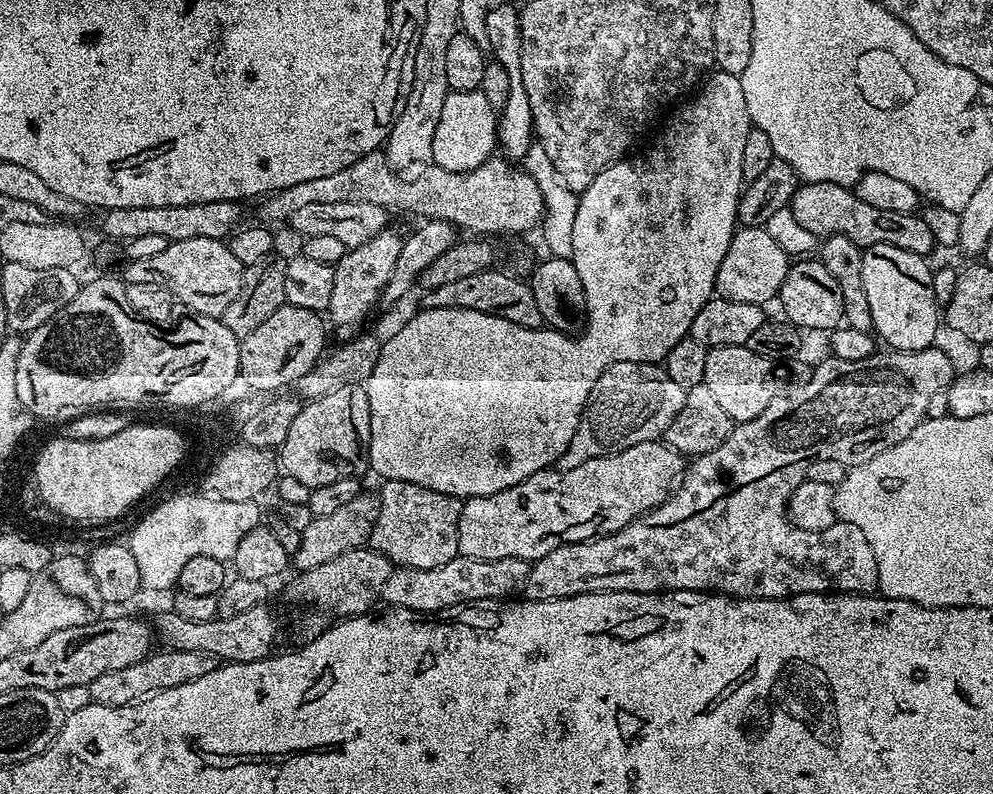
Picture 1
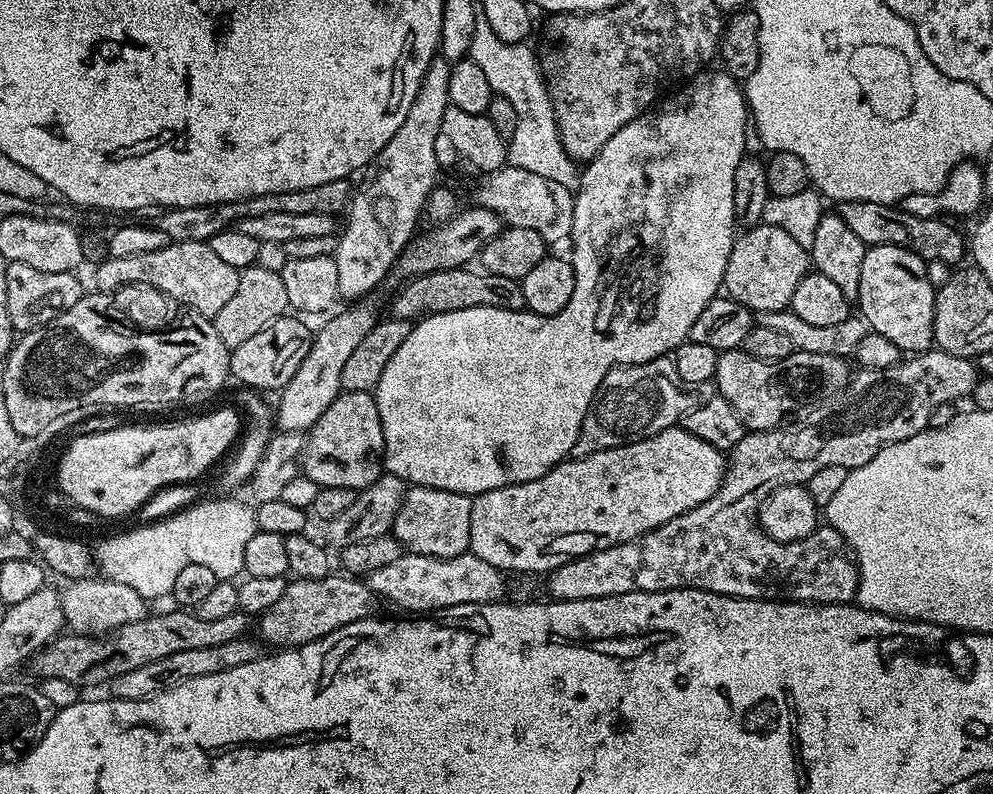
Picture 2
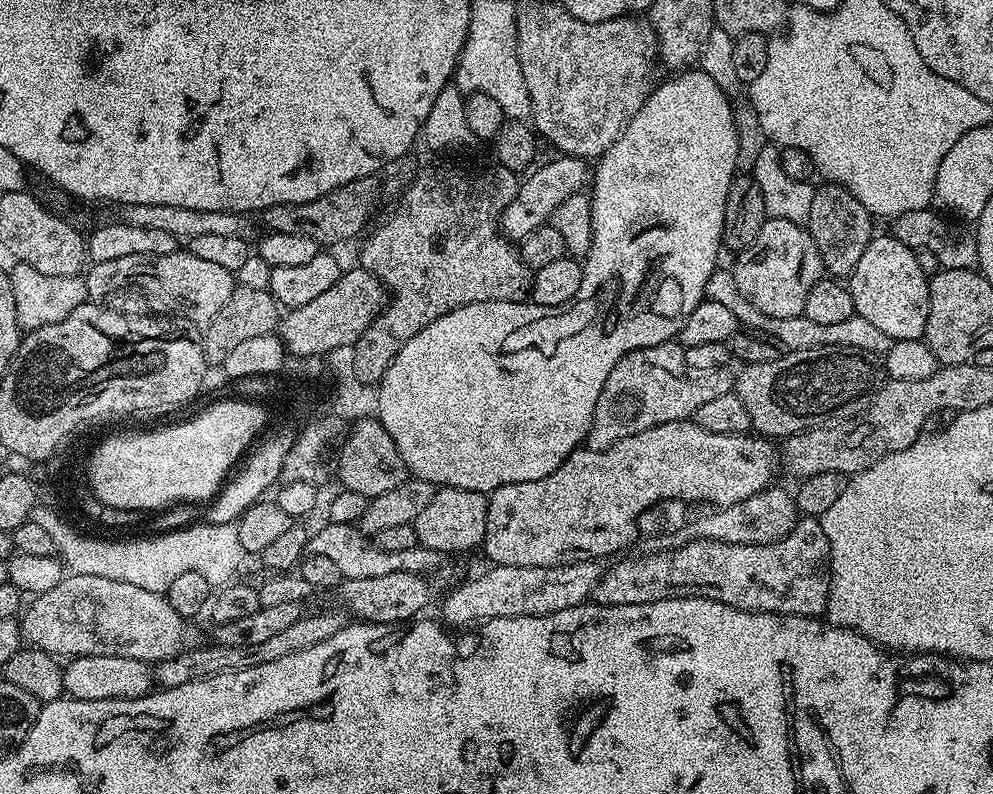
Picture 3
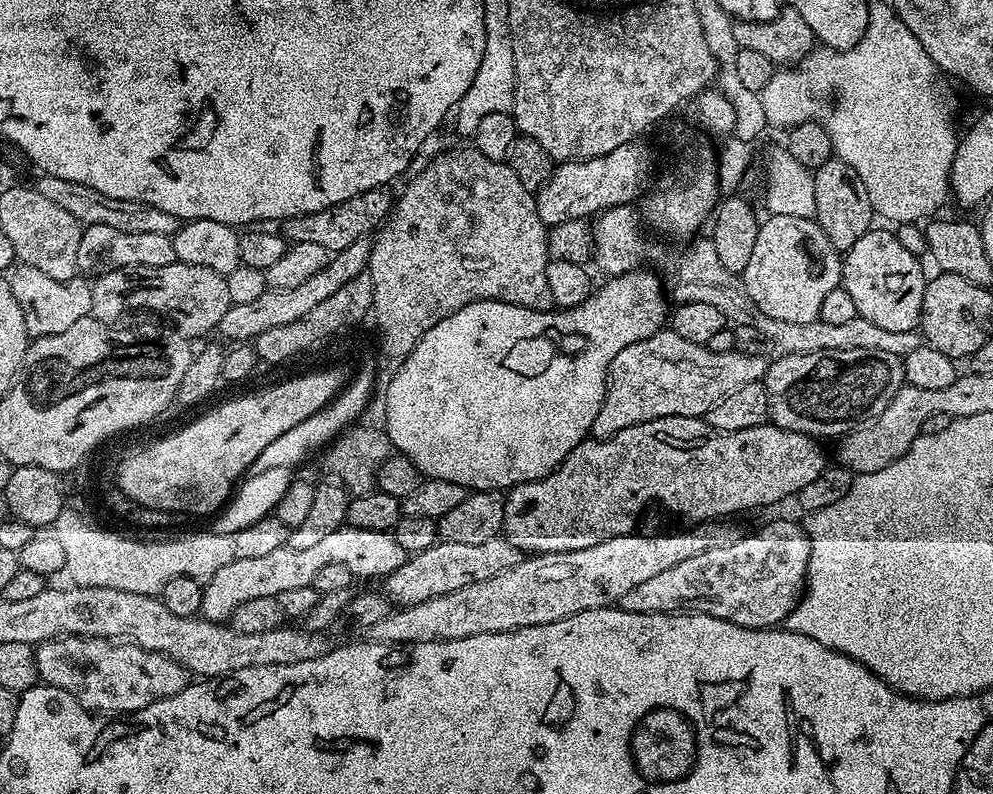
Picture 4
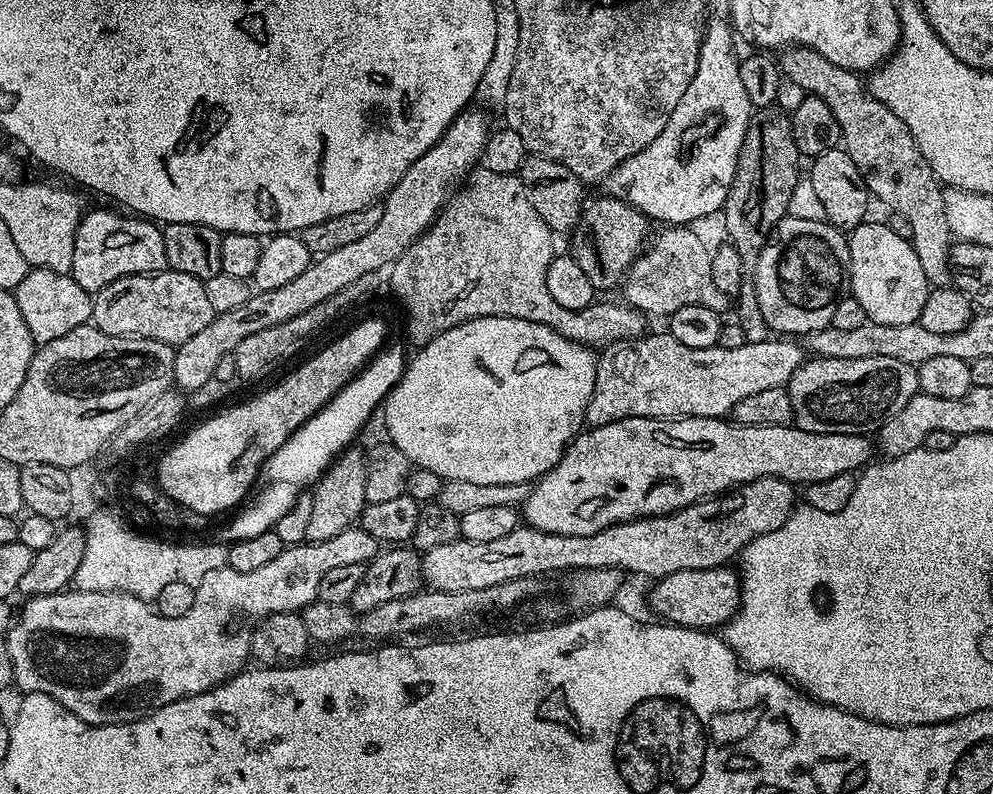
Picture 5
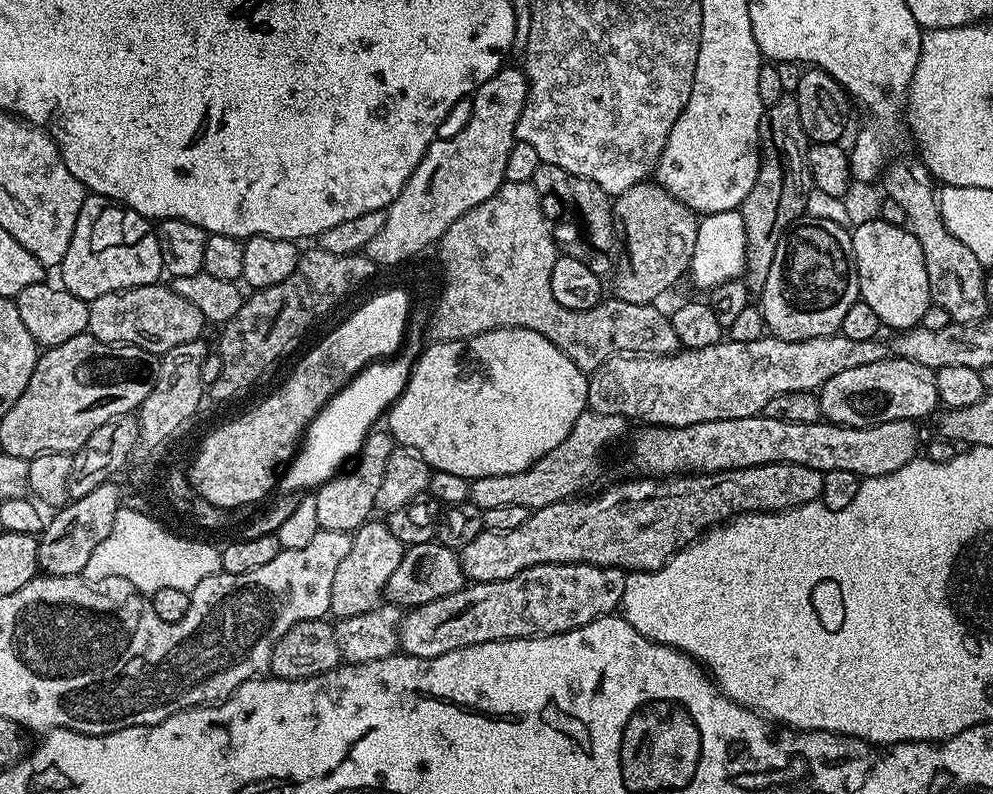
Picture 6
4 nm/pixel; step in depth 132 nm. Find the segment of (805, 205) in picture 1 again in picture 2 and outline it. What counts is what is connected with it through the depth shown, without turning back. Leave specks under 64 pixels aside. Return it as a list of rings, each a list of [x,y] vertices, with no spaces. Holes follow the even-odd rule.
[[[850,202],[839,209],[838,215],[862,238],[866,246],[885,244],[886,246],[898,246],[918,254],[925,262],[937,260],[956,266],[960,259],[966,256],[966,236],[959,232],[944,218],[927,220],[916,218],[913,214],[903,211],[900,206],[891,204],[879,204],[878,202]]]

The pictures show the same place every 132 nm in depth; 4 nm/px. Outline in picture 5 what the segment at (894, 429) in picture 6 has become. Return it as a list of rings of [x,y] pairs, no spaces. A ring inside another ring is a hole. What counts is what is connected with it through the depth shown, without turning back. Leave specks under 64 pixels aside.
[[[682,416],[679,418],[673,418],[670,420],[655,420],[654,418],[622,418],[618,422],[610,422],[606,426],[598,426],[597,428],[588,428],[587,430],[581,431],[580,435],[575,436],[572,439],[571,444],[569,444],[568,449],[564,451],[564,456],[558,461],[558,463],[551,468],[551,470],[541,476],[540,479],[531,487],[531,490],[528,493],[528,497],[524,499],[522,505],[522,520],[527,527],[537,528],[542,530],[546,534],[570,534],[571,536],[585,536],[586,534],[598,534],[598,530],[606,530],[610,526],[615,524],[621,524],[627,520],[641,520],[644,516],[669,516],[671,512],[676,512],[679,508],[685,508],[691,504],[696,503],[698,500],[703,500],[710,496],[719,496],[731,489],[738,488],[742,484],[749,484],[754,482],[758,478],[782,478],[783,480],[788,480],[794,486],[807,486],[813,484],[814,482],[822,482],[826,478],[834,478],[834,474],[846,474],[847,472],[855,473],[857,470],[863,469],[865,465],[873,459],[872,448],[874,452],[874,444],[872,444],[867,435],[859,436],[858,434],[814,434],[810,430],[802,430],[797,428],[792,424],[783,424],[782,426],[742,426],[737,424],[728,418],[721,418],[719,416]]]

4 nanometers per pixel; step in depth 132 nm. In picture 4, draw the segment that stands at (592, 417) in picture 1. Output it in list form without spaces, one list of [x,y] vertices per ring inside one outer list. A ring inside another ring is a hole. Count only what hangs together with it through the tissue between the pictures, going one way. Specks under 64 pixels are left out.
[[[670,330],[655,332],[642,342],[634,342],[626,346],[626,350],[618,353],[618,358],[608,366],[608,388],[604,392],[604,400],[600,403],[598,418],[594,418],[590,436],[594,440],[605,440],[618,430],[626,430],[626,426],[638,426],[642,422],[650,422],[667,416],[707,417],[710,406],[714,402],[722,402],[726,394],[739,390],[742,386],[750,386],[763,381],[768,372],[769,361],[763,356],[742,354],[735,350],[728,353],[712,353],[707,346],[686,342],[686,338],[678,338]]]

